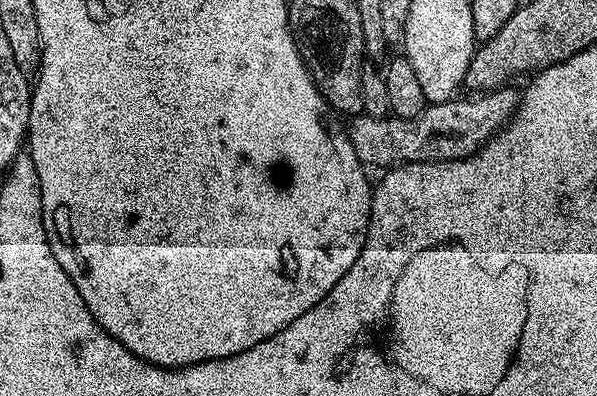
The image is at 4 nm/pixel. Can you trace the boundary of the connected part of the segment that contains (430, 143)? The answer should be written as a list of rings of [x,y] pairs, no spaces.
[[[505,84],[498,90],[469,97],[472,98],[469,102],[433,102],[413,118],[372,118],[363,113],[349,121],[352,123],[346,126],[346,133],[350,144],[354,144],[354,152],[358,152],[358,160],[368,168],[391,168],[411,162],[453,162],[468,158],[471,154],[479,154],[480,149],[515,115],[522,94],[519,89],[511,90],[510,87]]]

